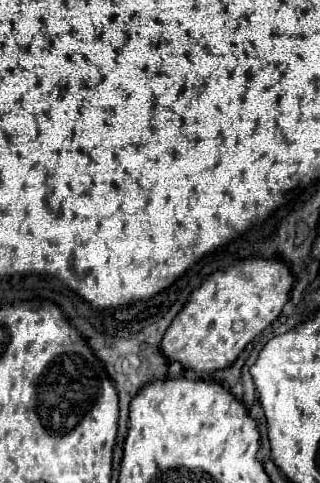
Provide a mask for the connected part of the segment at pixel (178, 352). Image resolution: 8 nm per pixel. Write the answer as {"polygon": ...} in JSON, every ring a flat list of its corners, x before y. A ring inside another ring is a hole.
{"polygon":[[247,258,237,266,217,270,193,290,185,308,167,328,161,340,163,354,167,354,171,362,179,362,183,368,195,372,229,368,243,348,277,320,289,300,293,282,291,268,281,260]]}

